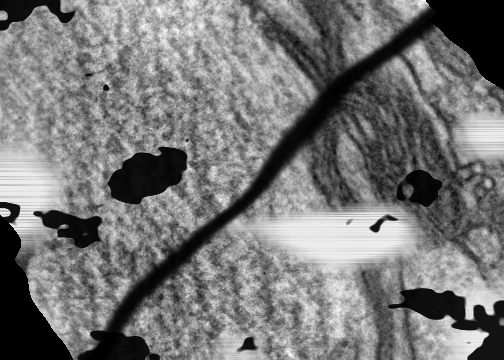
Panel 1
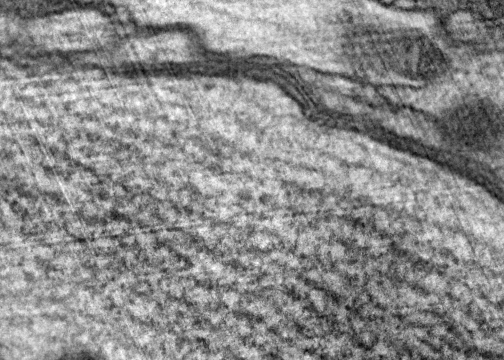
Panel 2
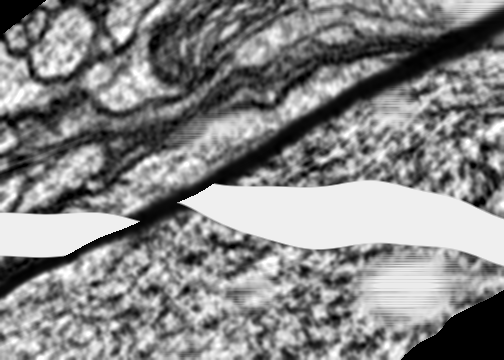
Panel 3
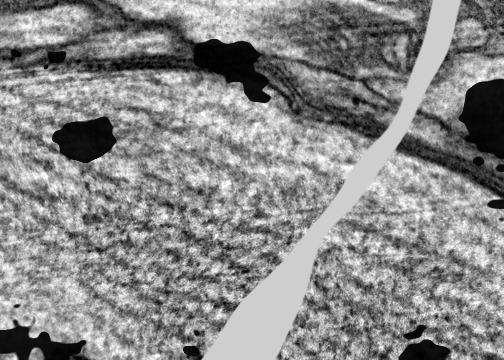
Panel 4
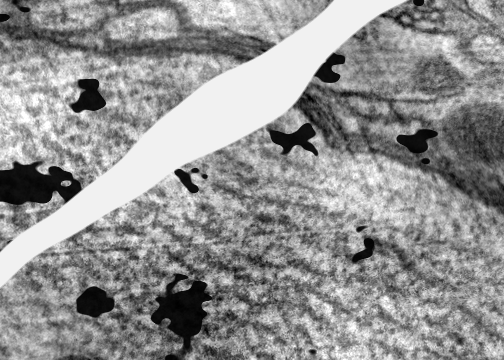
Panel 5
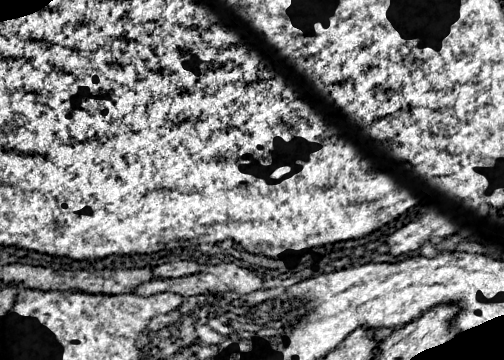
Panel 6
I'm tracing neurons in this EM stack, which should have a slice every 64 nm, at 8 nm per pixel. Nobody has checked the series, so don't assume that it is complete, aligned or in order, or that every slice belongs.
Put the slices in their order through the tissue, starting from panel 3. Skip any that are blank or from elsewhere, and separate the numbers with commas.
3, 1, 6, 4, 2, 5

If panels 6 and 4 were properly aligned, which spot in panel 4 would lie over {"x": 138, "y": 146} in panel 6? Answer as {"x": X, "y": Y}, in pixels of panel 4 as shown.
{"x": 379, "y": 250}

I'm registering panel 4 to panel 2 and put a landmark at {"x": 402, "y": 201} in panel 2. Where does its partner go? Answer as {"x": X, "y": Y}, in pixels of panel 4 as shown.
{"x": 419, "y": 210}

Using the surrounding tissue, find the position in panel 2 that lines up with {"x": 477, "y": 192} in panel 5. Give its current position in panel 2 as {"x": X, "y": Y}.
{"x": 462, "y": 175}

